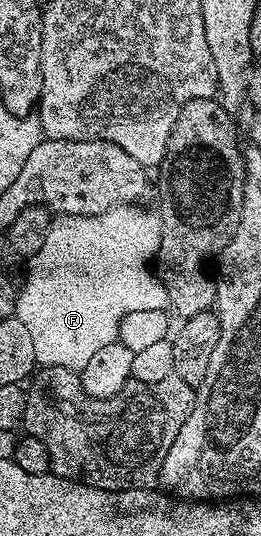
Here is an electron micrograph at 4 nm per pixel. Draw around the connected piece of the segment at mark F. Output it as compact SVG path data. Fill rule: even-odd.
M130 207L125 212L118 211L113 214L114 221L118 224L118 230L115 231L114 237L118 241L109 241L106 238L106 220L105 216L96 217L67 217L59 216L53 222L48 231L48 235L44 239L44 247L40 247L40 251L35 257L29 258L30 274L26 277L26 282L20 285L17 290L17 310L16 316L22 320L24 327L32 338L32 351L36 351L36 362L39 366L45 367L68 367L75 371L81 371L84 363L88 363L88 359L92 359L92 355L96 355L96 351L100 351L100 347L108 347L108 343L118 340L118 328L124 319L124 315L128 315L132 311L156 311L157 309L166 309L168 302L166 300L166 288L162 286L161 281L152 272L146 264L153 262L156 257L156 217L152 212L145 213L144 210L138 209L142 207Z

